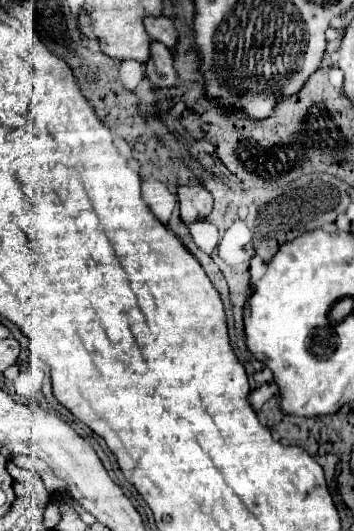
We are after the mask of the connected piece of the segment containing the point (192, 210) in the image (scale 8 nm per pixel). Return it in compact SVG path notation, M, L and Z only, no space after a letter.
M202 184L178 186L178 200L180 200L180 218L186 224L206 218L212 210L212 194Z

